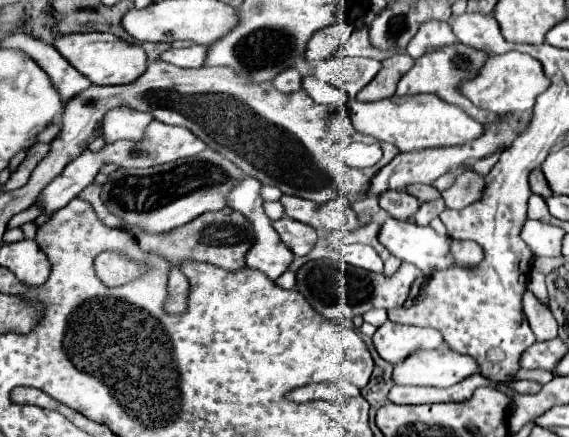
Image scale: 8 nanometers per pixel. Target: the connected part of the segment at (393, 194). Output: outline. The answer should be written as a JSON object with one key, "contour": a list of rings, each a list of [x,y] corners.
{"contour":[[[386,190],[378,196],[380,208],[386,210],[396,220],[406,220],[408,216],[416,214],[420,208],[420,202],[416,196],[404,192],[404,190]]]}

